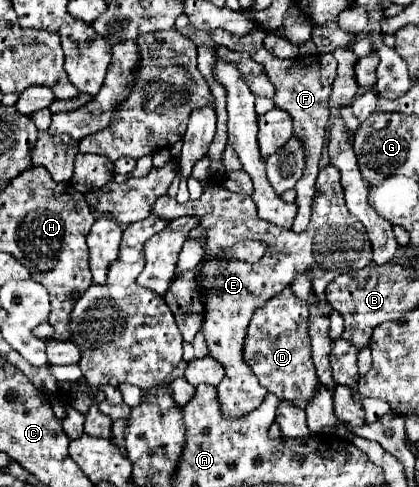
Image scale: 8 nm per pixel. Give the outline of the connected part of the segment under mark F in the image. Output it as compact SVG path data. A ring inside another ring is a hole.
M215 29L215 31L211 31L211 37L217 45L225 45L225 47L235 49L235 51L247 51L257 63L261 63L265 67L265 73L269 75L271 83L277 89L275 107L287 111L293 119L293 135L303 143L305 163L307 163L301 179L295 185L295 191L297 191L295 203L297 203L299 211L297 211L297 217L295 217L295 223L293 223L293 231L303 233L307 223L309 223L309 217L311 217L311 201L313 201L313 195L315 195L315 179L317 179L317 173L319 173L319 157L321 157L321 151L323 151L323 145L325 145L325 129L327 129L327 123L329 123L327 101L329 101L331 85L333 85L335 73L337 73L335 59L331 57L331 53L317 53L317 55L311 55L307 59L289 59L289 61L277 59L271 53L267 53L267 49L263 49L261 33L251 33L247 37L235 37L235 35L231 35L223 29Z

